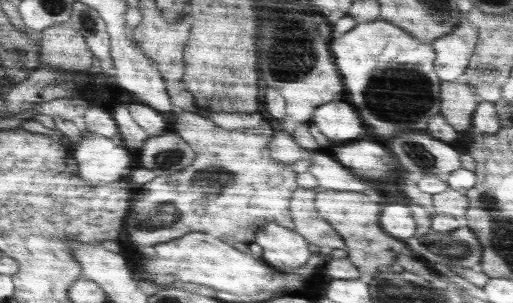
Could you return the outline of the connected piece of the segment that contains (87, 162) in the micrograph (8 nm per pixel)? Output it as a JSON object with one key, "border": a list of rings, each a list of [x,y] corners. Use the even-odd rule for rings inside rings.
{"border":[[[53,117],[56,129],[62,131],[64,135],[68,135],[68,138],[72,143],[78,143],[73,145],[72,151],[76,151],[74,159],[80,159],[80,177],[86,181],[86,183],[92,183],[92,185],[102,185],[102,183],[112,183],[112,181],[118,181],[120,177],[128,175],[130,173],[130,165],[132,165],[132,159],[130,159],[130,151],[122,145],[122,139],[107,138],[100,134],[92,132],[82,132],[80,127],[77,127],[72,121],[62,119],[62,117]]]}

